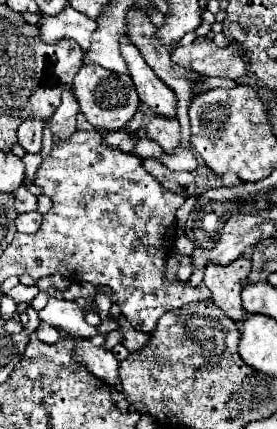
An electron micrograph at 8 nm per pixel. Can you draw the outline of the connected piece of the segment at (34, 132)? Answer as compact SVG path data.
M28 119L18 127L18 143L28 151L28 153L40 153L42 149L42 129L44 121Z

